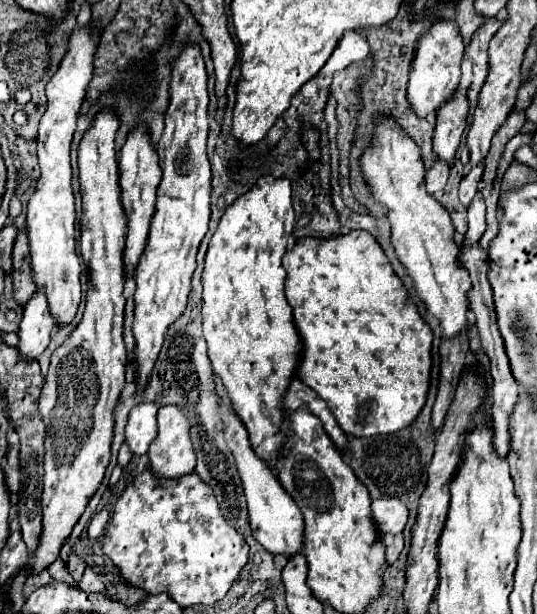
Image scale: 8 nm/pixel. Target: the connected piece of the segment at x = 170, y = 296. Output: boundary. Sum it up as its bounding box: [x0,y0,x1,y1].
[136,45,210,389]

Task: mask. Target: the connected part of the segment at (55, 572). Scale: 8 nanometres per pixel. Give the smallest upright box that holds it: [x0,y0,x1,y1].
[48,559,76,587]

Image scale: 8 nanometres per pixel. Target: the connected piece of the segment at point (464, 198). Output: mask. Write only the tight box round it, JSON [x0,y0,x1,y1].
[460,165,484,207]

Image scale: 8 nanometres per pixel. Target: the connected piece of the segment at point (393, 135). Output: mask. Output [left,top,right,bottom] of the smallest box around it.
[360,119,470,337]

